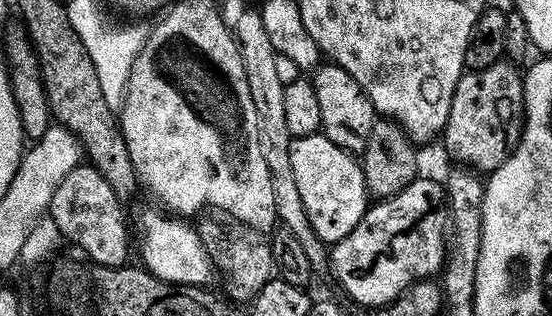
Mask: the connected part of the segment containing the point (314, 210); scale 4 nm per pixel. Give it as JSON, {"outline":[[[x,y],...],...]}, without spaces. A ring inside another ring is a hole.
{"outline":[[[321,132],[313,133],[307,137],[295,137],[290,143],[292,155],[292,172],[296,175],[296,188],[300,190],[300,199],[304,199],[304,211],[308,211],[308,219],[321,241],[333,243],[344,239],[356,223],[365,215],[368,208],[368,194],[366,180],[362,174],[359,158],[355,154],[336,147]]]}

